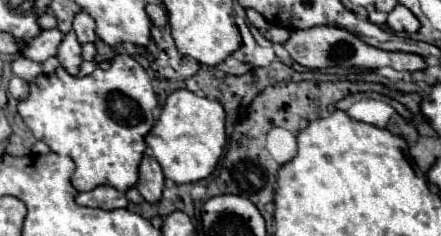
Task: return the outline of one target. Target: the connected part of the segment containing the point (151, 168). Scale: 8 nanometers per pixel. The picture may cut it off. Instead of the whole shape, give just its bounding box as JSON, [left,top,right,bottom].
[137,156,165,204]

